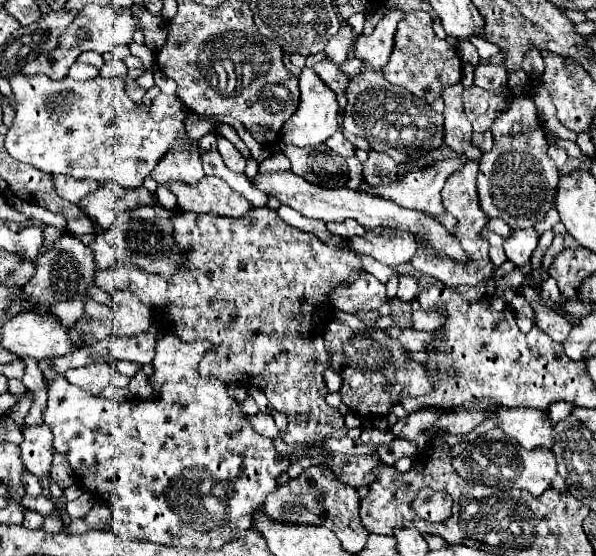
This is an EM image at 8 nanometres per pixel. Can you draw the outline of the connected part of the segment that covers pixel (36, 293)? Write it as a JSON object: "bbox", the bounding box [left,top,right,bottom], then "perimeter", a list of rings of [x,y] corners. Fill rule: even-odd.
{"bbox":[23,235,95,303],"perimeter":[[[63,235],[51,251],[43,253],[37,259],[37,273],[31,279],[31,283],[27,283],[23,287],[25,295],[33,301],[33,303],[59,303],[59,301],[69,301],[71,297],[85,295],[89,285],[95,281],[95,259],[93,253],[87,245],[83,245],[77,237],[73,235]]]}

